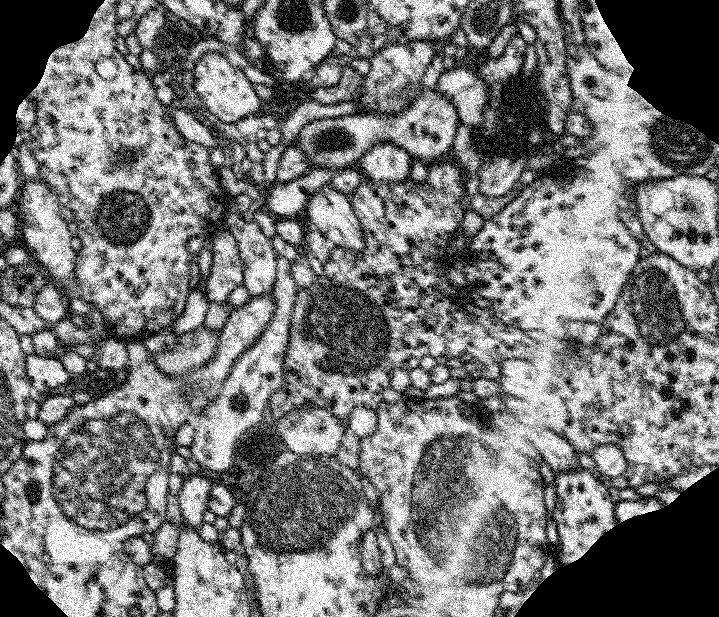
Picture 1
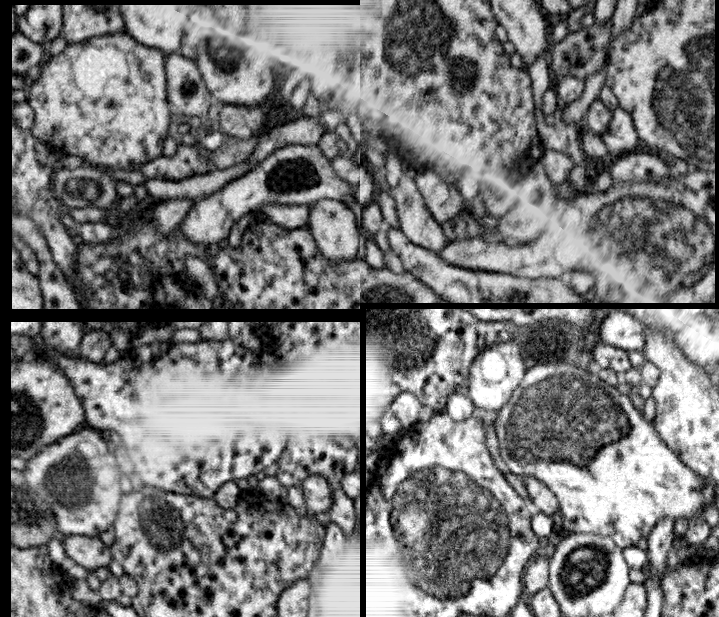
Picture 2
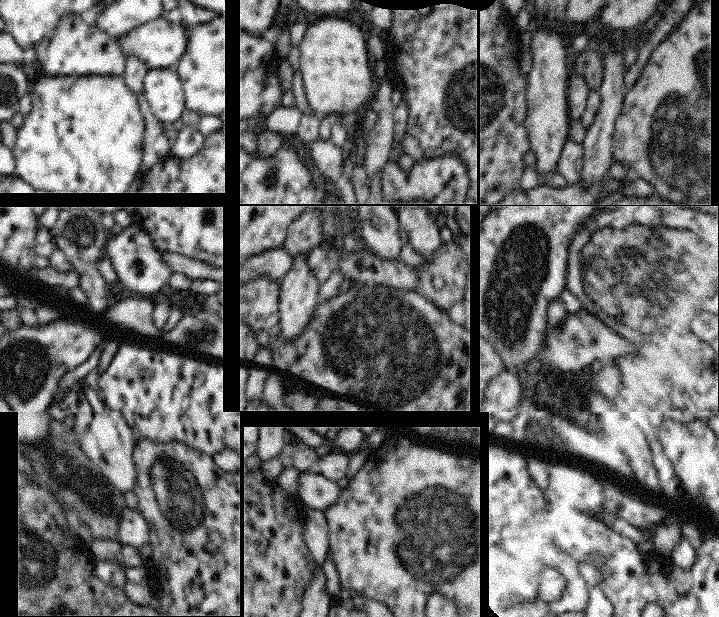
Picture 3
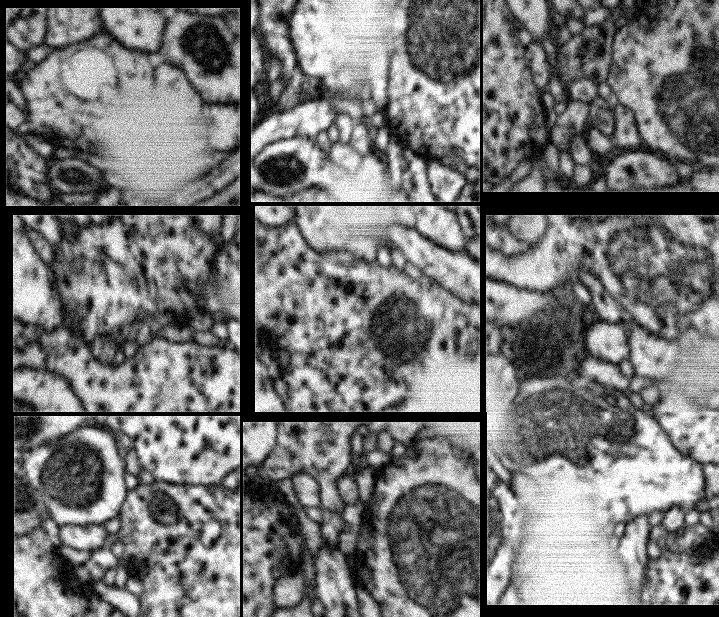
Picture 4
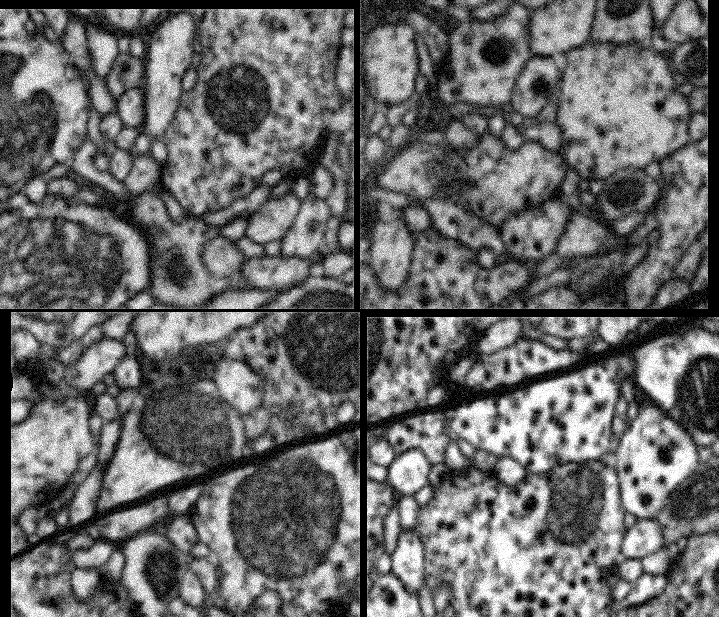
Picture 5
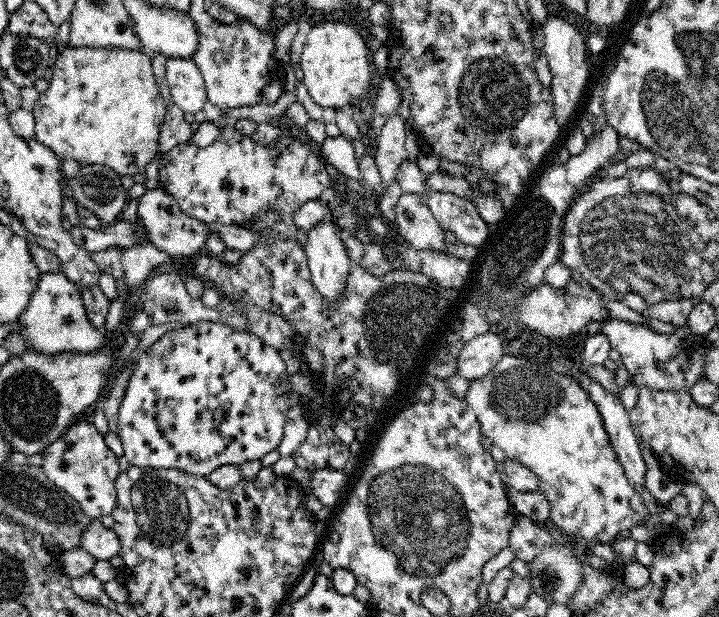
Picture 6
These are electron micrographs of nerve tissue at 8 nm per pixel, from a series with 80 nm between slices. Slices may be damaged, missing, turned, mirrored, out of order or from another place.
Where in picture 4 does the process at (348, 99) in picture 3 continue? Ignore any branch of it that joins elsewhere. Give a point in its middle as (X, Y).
(319, 41)

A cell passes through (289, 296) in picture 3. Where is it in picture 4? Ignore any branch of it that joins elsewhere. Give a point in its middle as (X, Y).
(320, 219)

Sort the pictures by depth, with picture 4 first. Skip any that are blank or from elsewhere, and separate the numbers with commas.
4, 2, 1, 5, 6, 3

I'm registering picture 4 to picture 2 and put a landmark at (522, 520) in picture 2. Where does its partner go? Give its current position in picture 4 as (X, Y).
(515, 512)

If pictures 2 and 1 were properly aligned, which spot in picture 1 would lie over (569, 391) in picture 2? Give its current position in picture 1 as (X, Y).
(275, 492)

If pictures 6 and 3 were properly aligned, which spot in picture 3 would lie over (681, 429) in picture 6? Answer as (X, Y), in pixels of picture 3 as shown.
(705, 459)

